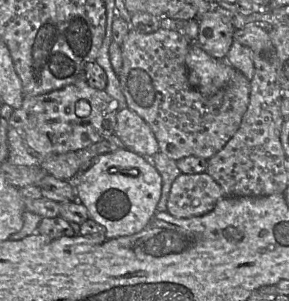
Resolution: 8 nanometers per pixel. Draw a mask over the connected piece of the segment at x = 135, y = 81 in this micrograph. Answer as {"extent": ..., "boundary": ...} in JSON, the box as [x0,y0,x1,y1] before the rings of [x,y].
{"extent":[117,27,250,161],"boundary":[[[161,27],[153,33],[130,29],[120,46],[123,63],[117,77],[127,107],[151,127],[158,141],[159,152],[175,161],[191,156],[208,160],[223,149],[239,129],[250,97],[250,80],[237,70],[228,85],[213,96],[206,97],[195,89],[189,82],[186,67],[191,43],[182,32]]]}

